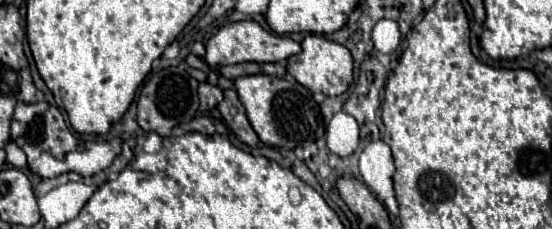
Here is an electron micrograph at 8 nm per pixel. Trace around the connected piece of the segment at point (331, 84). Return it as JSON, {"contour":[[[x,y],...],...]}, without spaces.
{"contour":[[[309,34],[303,42],[301,42],[301,54],[291,56],[287,60],[287,72],[305,88],[309,88],[311,92],[323,92],[325,96],[339,96],[343,92],[347,92],[347,88],[353,82],[353,58],[351,52],[337,44],[327,40],[325,36],[317,36],[317,34]]]}

